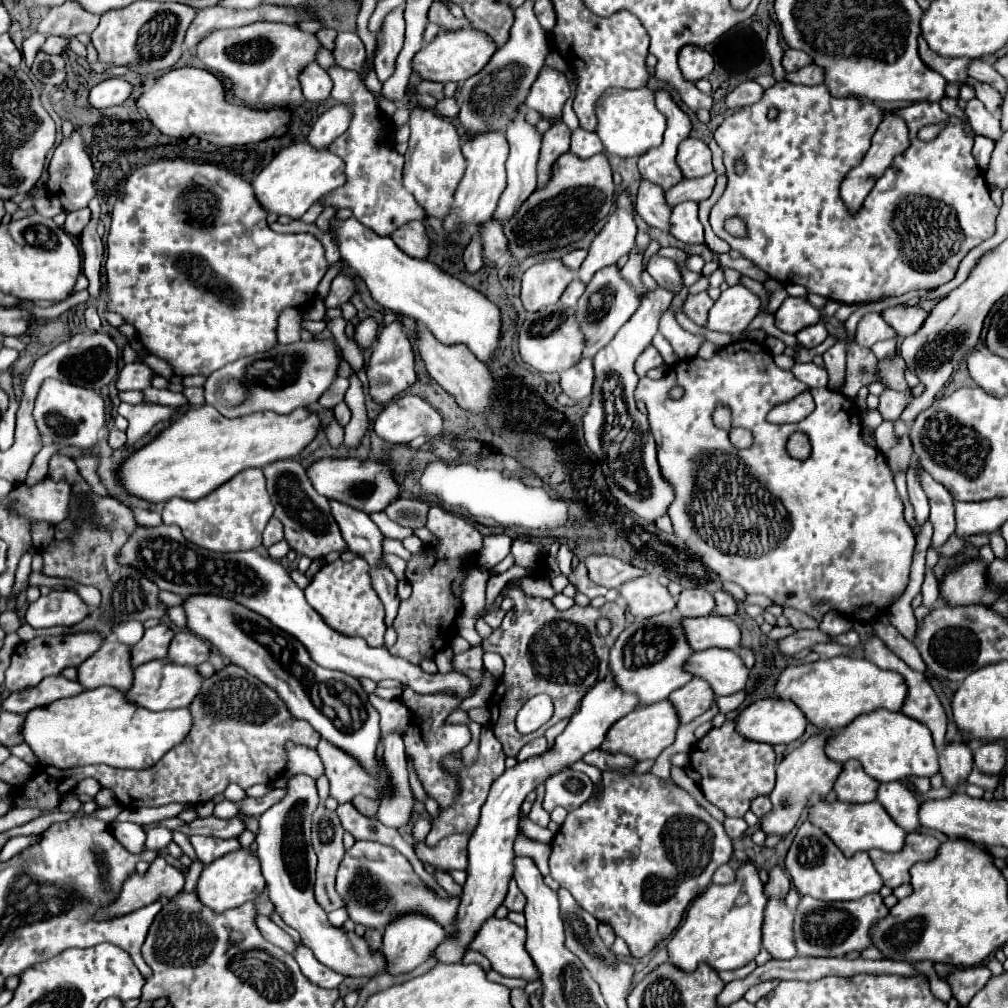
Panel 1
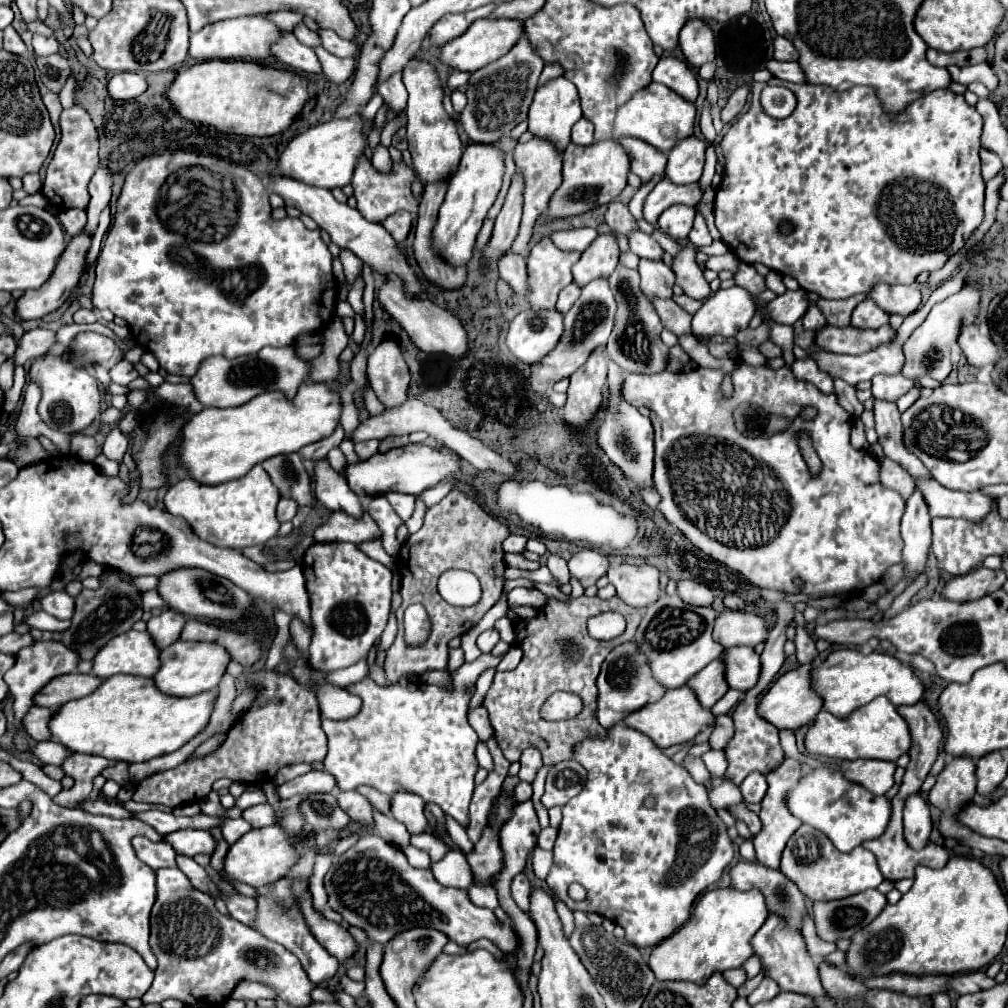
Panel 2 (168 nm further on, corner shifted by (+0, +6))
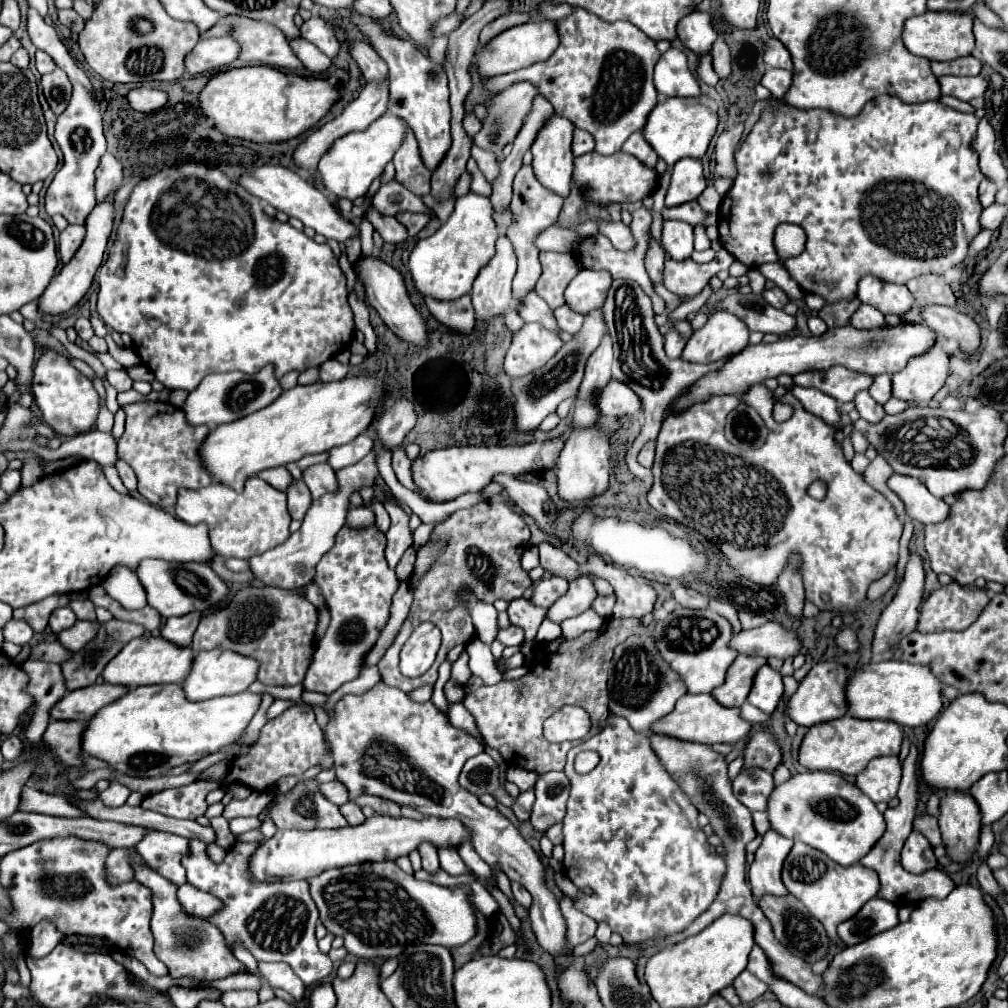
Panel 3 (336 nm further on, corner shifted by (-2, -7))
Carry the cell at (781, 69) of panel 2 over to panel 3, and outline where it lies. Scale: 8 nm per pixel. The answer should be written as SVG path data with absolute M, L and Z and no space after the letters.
M768 69L760 81L774 97L784 97L792 85L792 71Z

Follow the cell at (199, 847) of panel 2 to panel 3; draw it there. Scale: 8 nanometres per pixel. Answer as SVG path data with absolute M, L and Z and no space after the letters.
M152 831L136 845L136 851L150 865L150 869L158 871L162 877L170 879L172 883L182 885L186 881L186 875L180 859L188 855L188 843L190 839L186 837Z

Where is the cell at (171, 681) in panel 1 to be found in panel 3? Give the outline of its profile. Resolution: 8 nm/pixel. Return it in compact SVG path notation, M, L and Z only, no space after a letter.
M222 649L198 651L192 659L192 669L188 677L180 683L180 687L186 699L192 699L192 701L204 701L204 699L222 697L222 695L236 695L246 691L248 685L256 681L256 671L258 671L258 661L250 657L242 657L234 651L222 651Z

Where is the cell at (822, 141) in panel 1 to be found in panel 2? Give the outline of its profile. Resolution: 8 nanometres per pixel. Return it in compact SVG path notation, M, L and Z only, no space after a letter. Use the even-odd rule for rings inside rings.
M772 78L768 84L772 86L786 86L794 92L798 106L788 118L772 118L766 116L766 112L760 106L760 92L764 84L754 82L752 84L752 102L750 110L738 118L736 124L730 126L730 130L722 138L722 148L728 158L722 182L716 190L714 200L714 216L716 216L716 228L722 234L724 244L746 264L764 264L770 270L776 270L780 274L790 274L798 280L802 290L816 292L822 298L850 298L860 292L868 292L874 282L886 282L886 284L912 284L914 278L928 270L940 270L948 258L958 252L970 234L980 226L984 220L984 180L980 176L980 132L982 132L982 116L974 106L968 106L962 94L954 94L950 88L934 90L930 94L920 96L912 104L908 104L902 112L902 120L894 114L888 114L878 96L876 90L870 86L854 86L846 92L834 92L828 86L810 86L804 84L792 84L782 82L778 78ZM780 222L792 222L794 230L792 234L780 232Z

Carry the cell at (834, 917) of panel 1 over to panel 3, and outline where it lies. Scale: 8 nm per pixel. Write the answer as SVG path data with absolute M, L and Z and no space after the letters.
M870 899L854 917L838 925L838 935L846 945L856 945L880 931L898 925L898 907L886 899Z

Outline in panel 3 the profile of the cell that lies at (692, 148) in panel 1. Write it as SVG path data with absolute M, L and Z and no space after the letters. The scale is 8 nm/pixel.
M680 159L672 167L670 189L666 193L666 207L676 207L694 201L706 189L702 163L698 159Z

